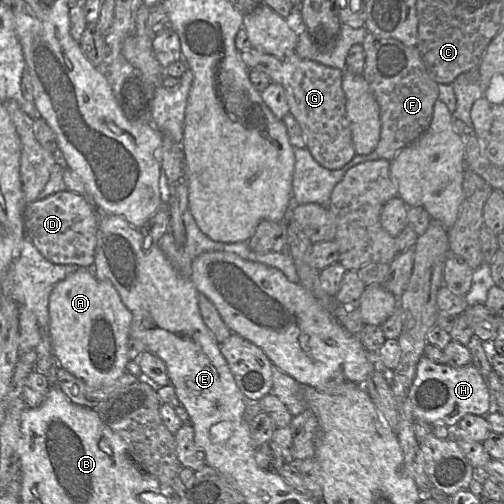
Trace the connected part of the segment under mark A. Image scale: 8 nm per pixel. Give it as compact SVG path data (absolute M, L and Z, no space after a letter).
M77 268L59 281L49 297L49 336L52 353L58 365L91 387L113 383L126 372L127 343L130 338L132 313L122 302L111 282L99 280L91 269Z

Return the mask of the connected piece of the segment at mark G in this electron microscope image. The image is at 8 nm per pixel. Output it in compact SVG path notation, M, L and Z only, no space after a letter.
M254 47L242 51L240 58L250 70L260 70L270 78L271 82L282 85L286 93L289 113L300 125L307 149L321 166L329 170L338 170L353 159L356 153L346 114L342 70L302 59L296 53L276 57Z

